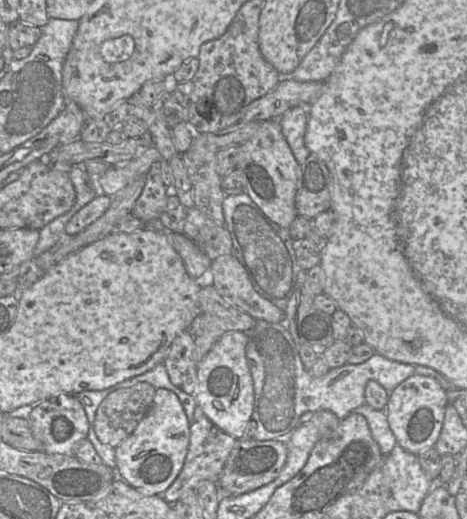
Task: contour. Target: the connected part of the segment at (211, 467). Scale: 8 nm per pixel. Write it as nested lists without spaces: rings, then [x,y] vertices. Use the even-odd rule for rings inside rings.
[[[202,416],[191,422],[188,451],[183,467],[172,484],[162,493],[162,498],[168,503],[173,503],[188,490],[195,490],[198,483],[202,480],[217,483],[236,441],[237,439],[222,431],[206,416]]]

